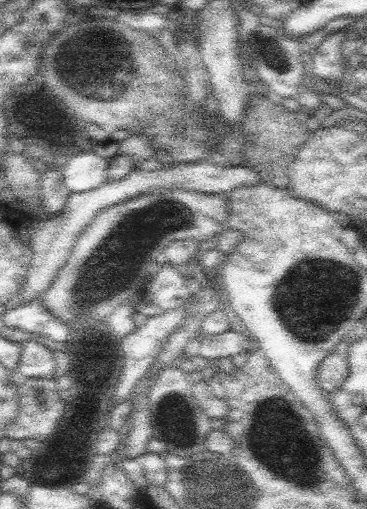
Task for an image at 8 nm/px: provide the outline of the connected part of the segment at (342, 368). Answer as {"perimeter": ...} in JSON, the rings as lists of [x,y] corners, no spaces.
{"perimeter":[[[343,338],[318,367],[318,384],[324,390],[336,393],[344,385],[343,381],[350,371],[349,349],[350,345]]]}

